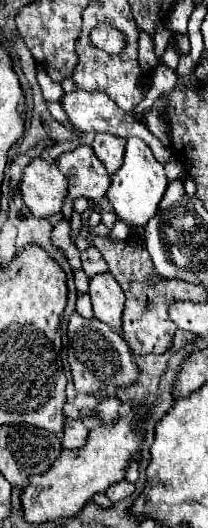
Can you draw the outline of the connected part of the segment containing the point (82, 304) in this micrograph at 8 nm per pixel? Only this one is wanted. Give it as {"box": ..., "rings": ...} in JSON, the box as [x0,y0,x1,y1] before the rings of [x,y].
{"box":[76,293,94,317],"rings":[[[78,293],[78,297],[76,297],[76,311],[82,313],[84,317],[94,317],[94,315],[92,315],[92,305],[90,305],[90,297],[88,297],[88,295]]]}

